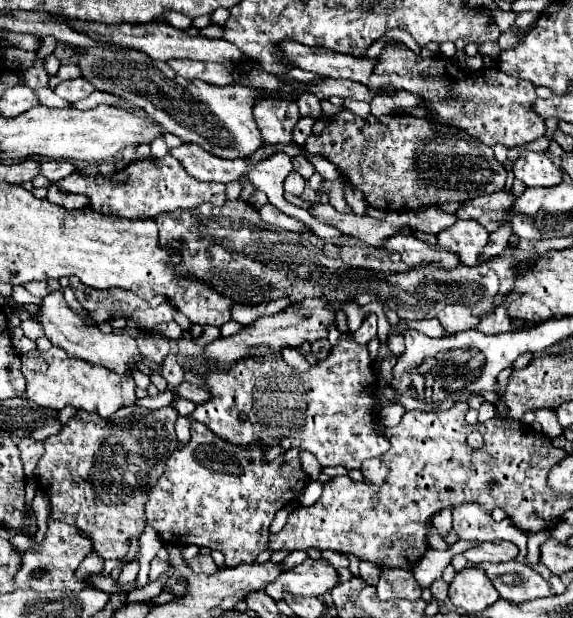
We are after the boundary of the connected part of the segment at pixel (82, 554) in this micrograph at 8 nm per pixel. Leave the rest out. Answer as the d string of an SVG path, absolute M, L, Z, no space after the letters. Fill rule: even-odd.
M49 521L49 531L43 543L33 541L33 549L23 553L23 569L17 573L17 589L35 589L35 591L77 591L91 585L85 585L85 579L77 579L75 571L79 563L91 553L93 543L81 535L81 531L73 525L61 525L57 521ZM43 571L43 577L35 579L33 573Z

